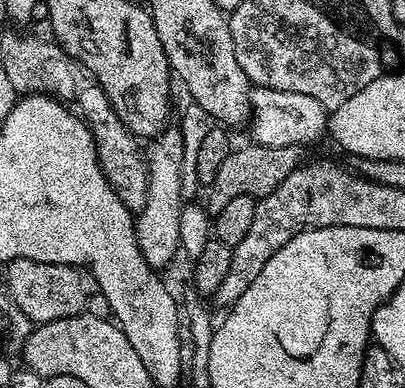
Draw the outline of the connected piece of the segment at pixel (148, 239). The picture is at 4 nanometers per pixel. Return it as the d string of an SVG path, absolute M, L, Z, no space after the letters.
M179 130L164 131L152 144L146 147L146 162L148 165L148 192L144 207L134 219L136 229L136 241L140 246L140 252L148 266L153 269L161 269L172 258L176 251L181 250L178 223L180 221L180 209L185 202L184 190L184 137Z

